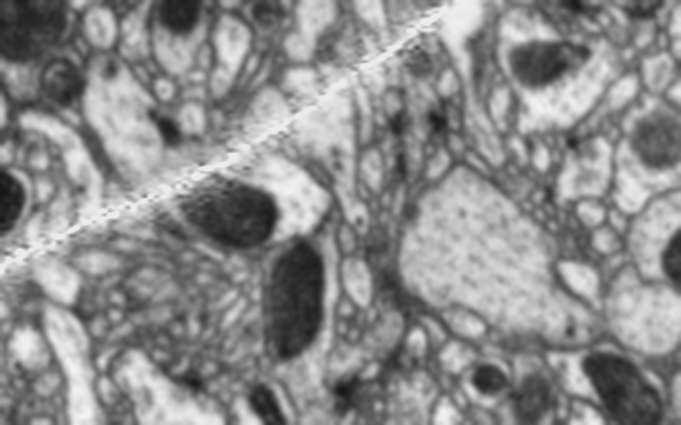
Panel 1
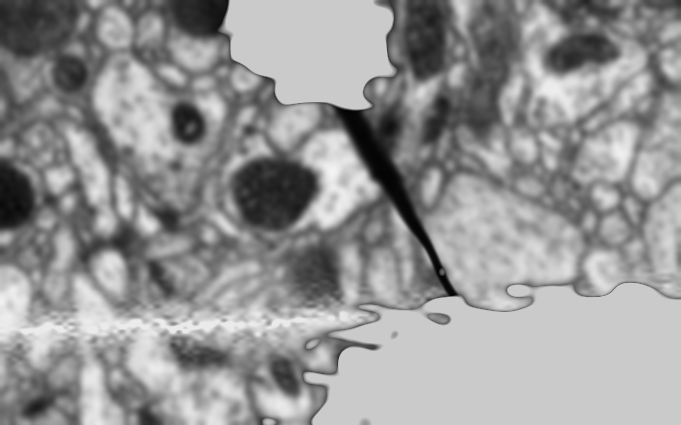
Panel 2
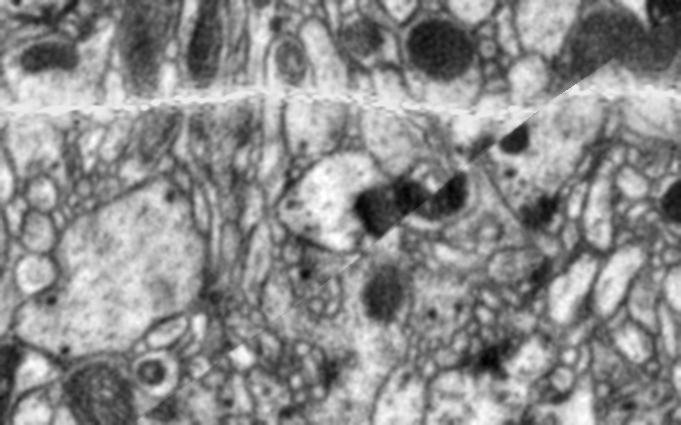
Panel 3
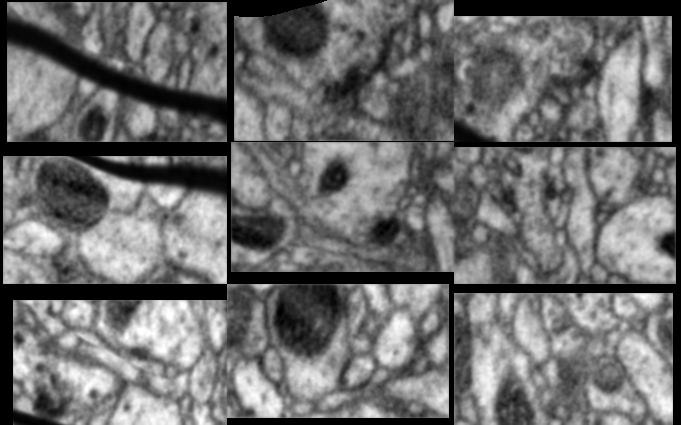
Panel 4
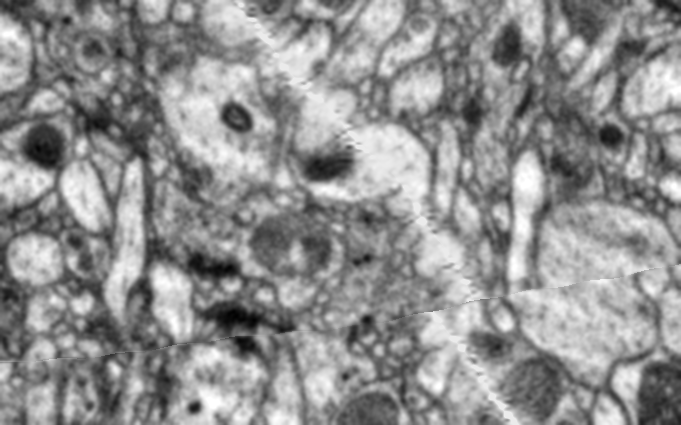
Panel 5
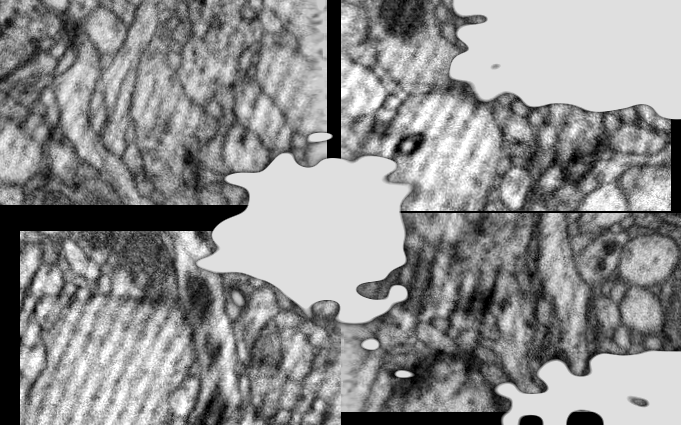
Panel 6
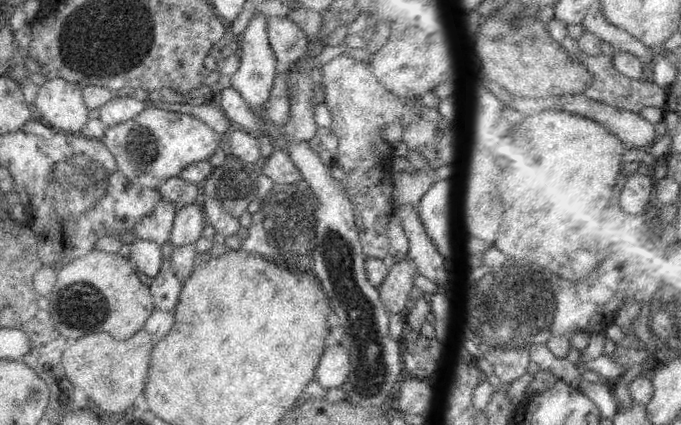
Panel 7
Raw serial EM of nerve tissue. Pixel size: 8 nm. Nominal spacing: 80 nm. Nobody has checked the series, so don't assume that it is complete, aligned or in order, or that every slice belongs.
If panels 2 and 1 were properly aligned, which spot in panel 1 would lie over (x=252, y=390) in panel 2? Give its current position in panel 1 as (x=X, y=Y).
(x=234, y=421)

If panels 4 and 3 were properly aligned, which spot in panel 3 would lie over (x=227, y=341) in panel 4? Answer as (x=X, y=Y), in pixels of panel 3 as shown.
(x=363, y=53)

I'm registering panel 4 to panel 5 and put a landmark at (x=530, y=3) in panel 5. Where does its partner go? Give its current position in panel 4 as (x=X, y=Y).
(x=497, y=374)

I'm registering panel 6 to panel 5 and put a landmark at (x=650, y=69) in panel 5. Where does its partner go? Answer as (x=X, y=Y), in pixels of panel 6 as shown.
(x=20, y=138)

